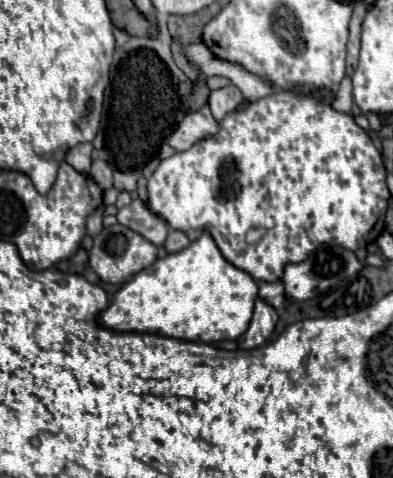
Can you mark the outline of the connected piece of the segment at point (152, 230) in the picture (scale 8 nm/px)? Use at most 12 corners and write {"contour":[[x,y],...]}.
{"contour":[[135,198],[117,214],[119,224],[163,246],[169,226]]}

